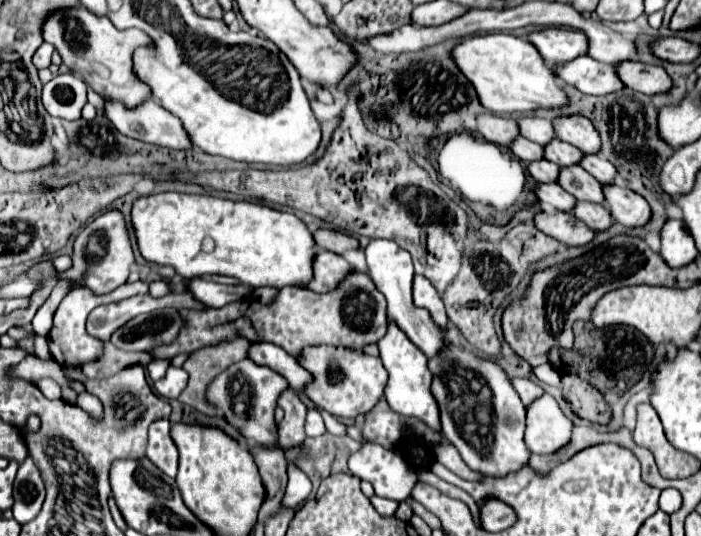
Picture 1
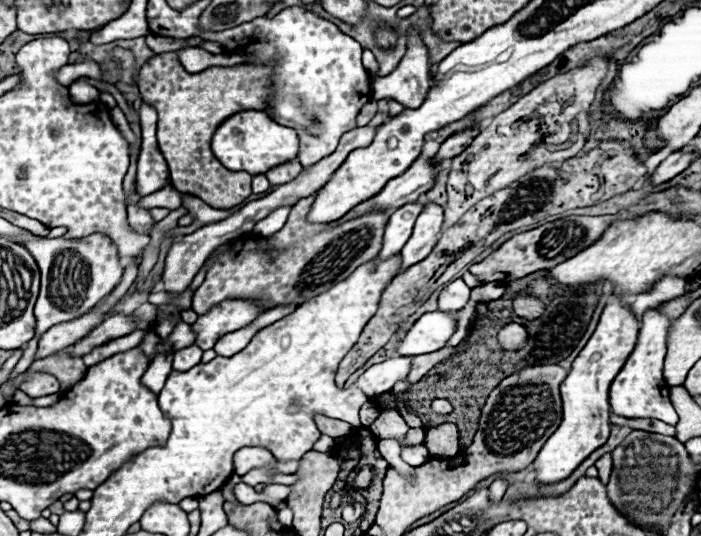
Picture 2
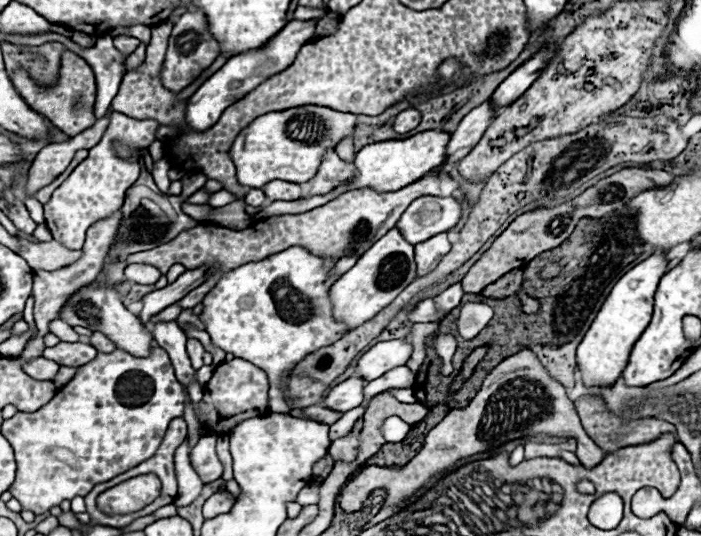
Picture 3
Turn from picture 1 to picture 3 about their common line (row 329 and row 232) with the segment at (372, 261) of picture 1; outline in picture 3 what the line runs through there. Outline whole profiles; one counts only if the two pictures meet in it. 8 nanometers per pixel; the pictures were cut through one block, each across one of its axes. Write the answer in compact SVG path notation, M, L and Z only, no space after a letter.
M420 196L400 216L396 228L402 232L406 242L418 244L434 234L450 230L452 226L458 224L458 220L460 220L460 202L456 198Z

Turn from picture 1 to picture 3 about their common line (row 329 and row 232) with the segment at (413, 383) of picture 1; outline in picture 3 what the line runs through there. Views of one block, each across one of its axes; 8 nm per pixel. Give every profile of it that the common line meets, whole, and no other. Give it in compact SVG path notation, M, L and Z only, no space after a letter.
M392 228L370 250L366 250L366 254L362 254L346 274L342 274L330 286L328 298L332 302L332 316L340 324L346 324L346 330L354 330L358 328L358 324L364 324L382 308L386 308L414 278L414 246L408 244L396 228Z

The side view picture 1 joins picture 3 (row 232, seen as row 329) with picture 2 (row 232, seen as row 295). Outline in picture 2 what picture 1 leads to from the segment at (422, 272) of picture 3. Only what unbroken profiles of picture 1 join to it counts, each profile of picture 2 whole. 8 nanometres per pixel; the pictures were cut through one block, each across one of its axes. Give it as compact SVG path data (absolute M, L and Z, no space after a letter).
M422 200L424 202L424 210L420 212L414 232L410 236L410 240L406 242L406 246L402 248L402 268L410 268L412 264L416 264L418 260L424 260L434 244L440 238L440 228L442 228L442 220L444 220L444 210L442 206Z

